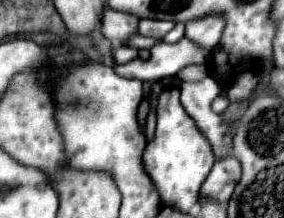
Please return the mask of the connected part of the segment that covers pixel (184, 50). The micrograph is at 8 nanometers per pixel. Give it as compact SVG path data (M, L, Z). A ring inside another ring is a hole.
M186 37L180 39L178 43L172 43L172 45L164 43L164 41L158 41L150 49L150 59L148 61L142 61L138 57L130 63L116 65L114 71L122 77L140 79L140 81L172 79L186 65L204 63L208 59L208 55L210 55L208 51L198 49L198 45L190 43Z

